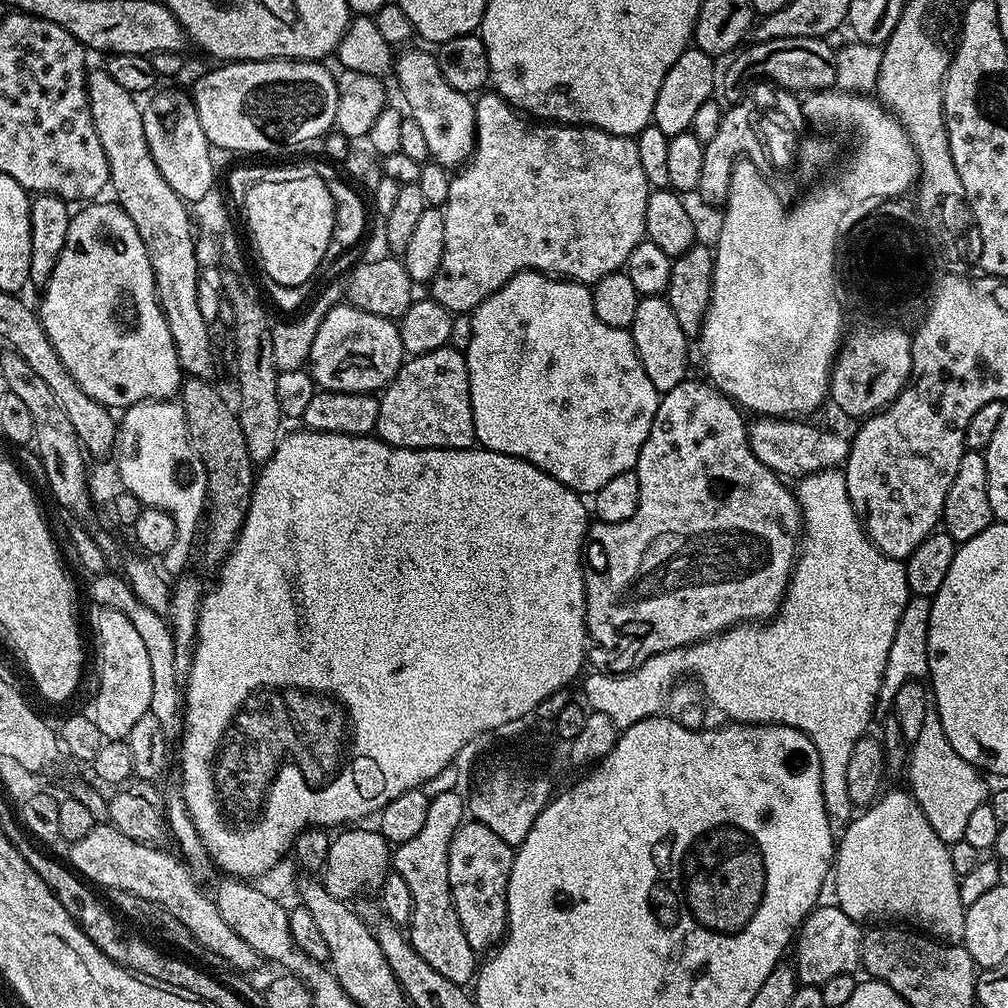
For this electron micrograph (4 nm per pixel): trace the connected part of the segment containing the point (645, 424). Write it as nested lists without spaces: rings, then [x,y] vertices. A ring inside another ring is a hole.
[[[519,272],[498,290],[494,290],[494,294],[487,296],[477,308],[472,309],[470,315],[473,337],[470,338],[466,359],[470,378],[470,406],[479,447],[530,462],[538,466],[538,470],[558,478],[558,482],[581,494],[594,494],[602,486],[606,486],[610,478],[615,478],[623,472],[631,472],[639,465],[640,448],[650,434],[650,426],[658,414],[662,393],[654,386],[654,382],[650,382],[650,378],[646,378],[646,370],[642,370],[642,362],[638,358],[631,331],[606,326],[606,322],[602,322],[602,318],[594,314],[592,289],[589,285],[567,278],[557,278],[546,272]]]

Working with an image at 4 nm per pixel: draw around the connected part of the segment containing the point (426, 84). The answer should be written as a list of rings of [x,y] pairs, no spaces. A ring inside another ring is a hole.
[[[409,47],[407,50],[409,52],[404,52],[395,57],[394,60],[394,80],[397,80],[400,83],[400,92],[404,95],[404,104],[403,107],[406,109],[408,107],[407,115],[414,121],[418,122],[418,127],[421,128],[422,134],[426,137],[426,146],[430,146],[430,157],[435,163],[440,164],[442,167],[449,170],[456,170],[463,165],[464,161],[468,159],[472,154],[472,149],[476,146],[476,105],[474,103],[473,97],[467,92],[459,92],[454,90],[454,86],[450,86],[450,82],[446,82],[446,78],[442,78],[442,70],[438,70],[438,62],[436,61],[435,55],[431,51],[423,52],[420,48]]]

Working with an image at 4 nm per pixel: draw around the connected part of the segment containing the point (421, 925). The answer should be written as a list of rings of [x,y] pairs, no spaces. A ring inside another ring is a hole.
[[[455,790],[438,794],[430,800],[422,830],[405,844],[395,845],[390,864],[395,872],[402,874],[406,886],[410,886],[410,895],[414,897],[410,925],[410,941],[414,950],[450,982],[468,986],[473,983],[478,971],[478,954],[470,942],[466,942],[466,934],[462,934],[462,922],[458,922],[458,914],[454,910],[448,873],[450,842],[466,820],[466,800],[459,794]]]

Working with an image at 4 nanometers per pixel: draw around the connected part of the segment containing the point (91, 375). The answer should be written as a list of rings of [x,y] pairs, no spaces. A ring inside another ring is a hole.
[[[88,202],[83,205],[81,212],[72,212],[70,230],[66,230],[66,246],[58,254],[58,266],[54,266],[54,274],[50,274],[48,283],[43,285],[44,297],[38,303],[38,315],[54,350],[58,350],[58,358],[62,358],[62,366],[70,370],[74,382],[82,386],[90,398],[94,398],[109,410],[125,410],[134,404],[142,403],[145,400],[169,400],[179,393],[182,383],[182,369],[178,362],[178,354],[174,346],[174,338],[170,338],[170,326],[164,317],[164,311],[160,309],[160,298],[156,295],[156,279],[154,270],[150,266],[150,258],[134,222],[130,222],[127,214],[120,209],[120,205],[115,202],[100,204],[101,202]]]

